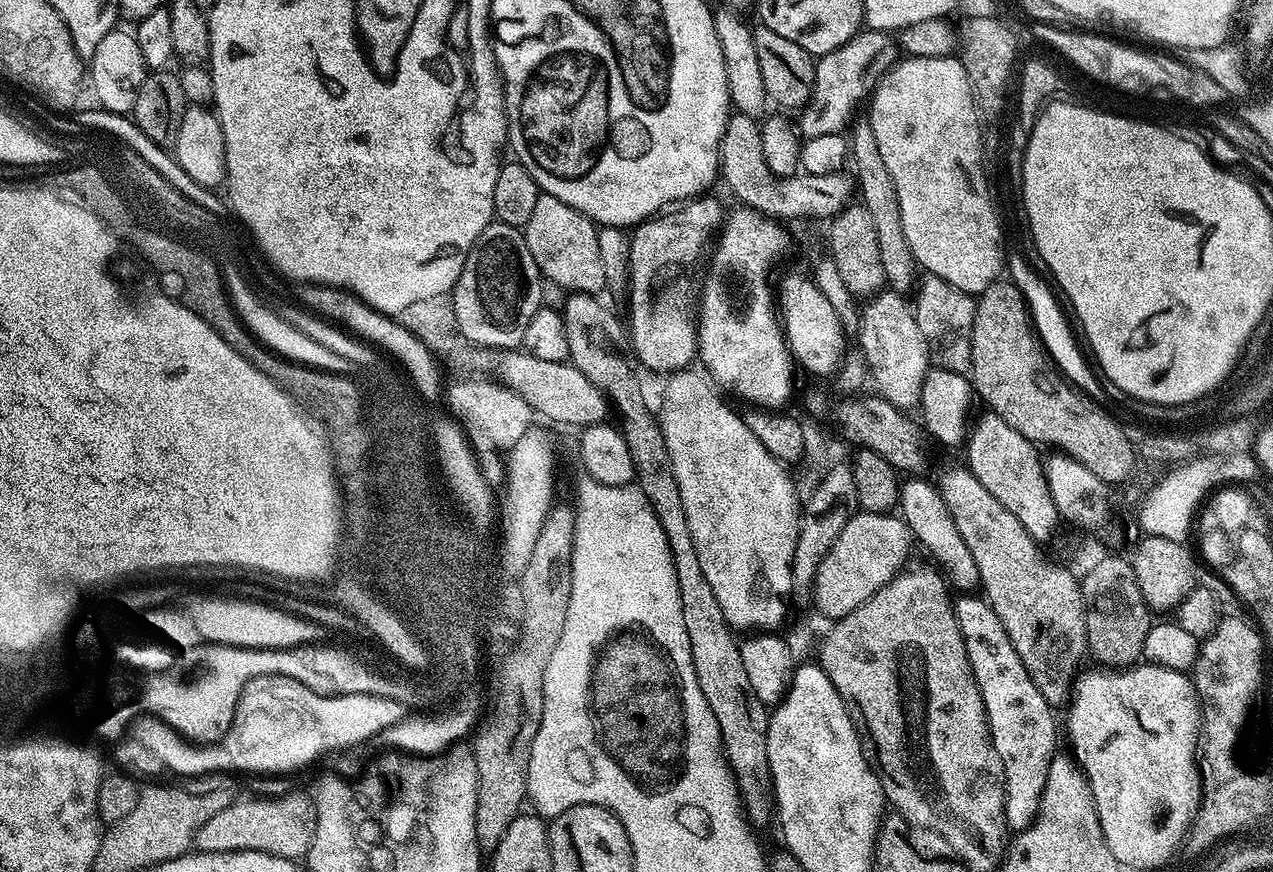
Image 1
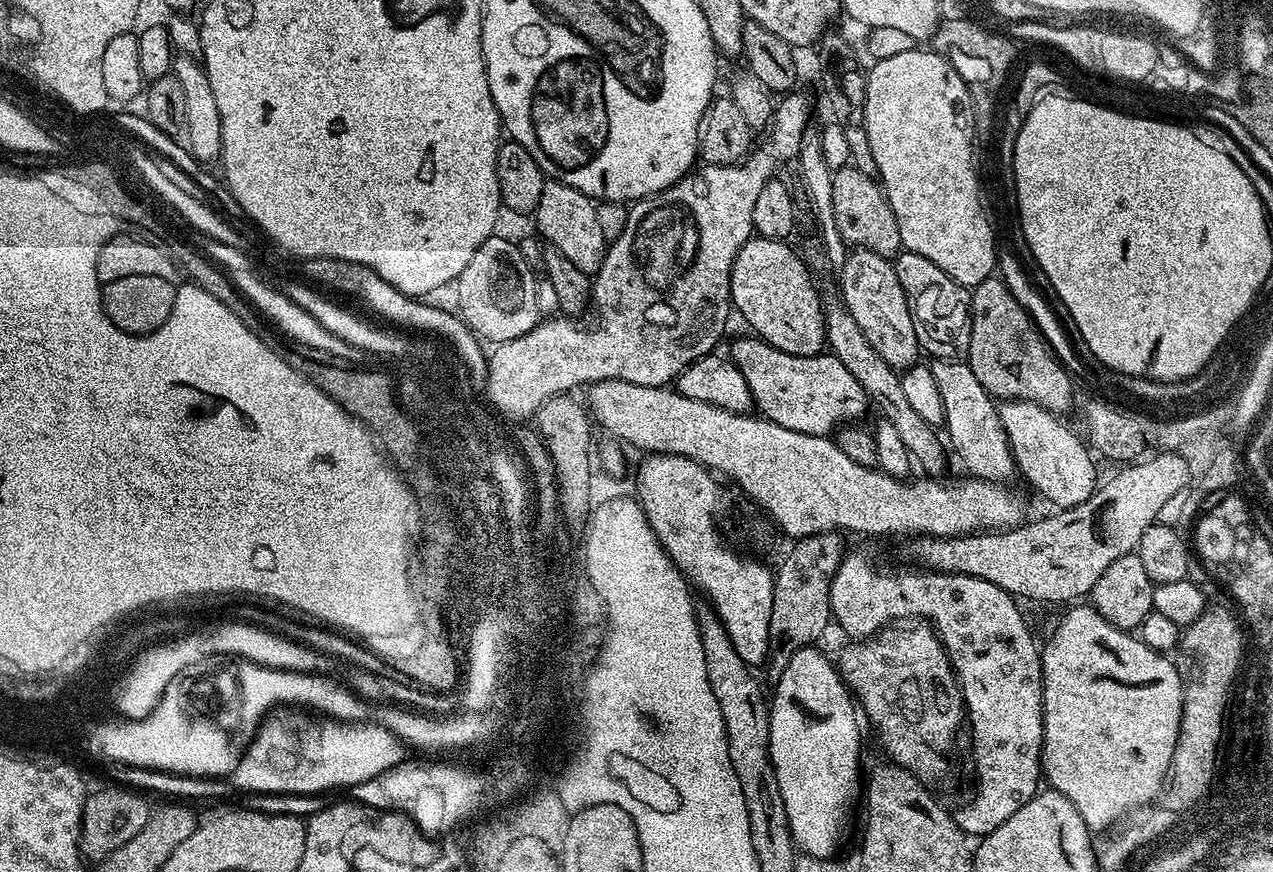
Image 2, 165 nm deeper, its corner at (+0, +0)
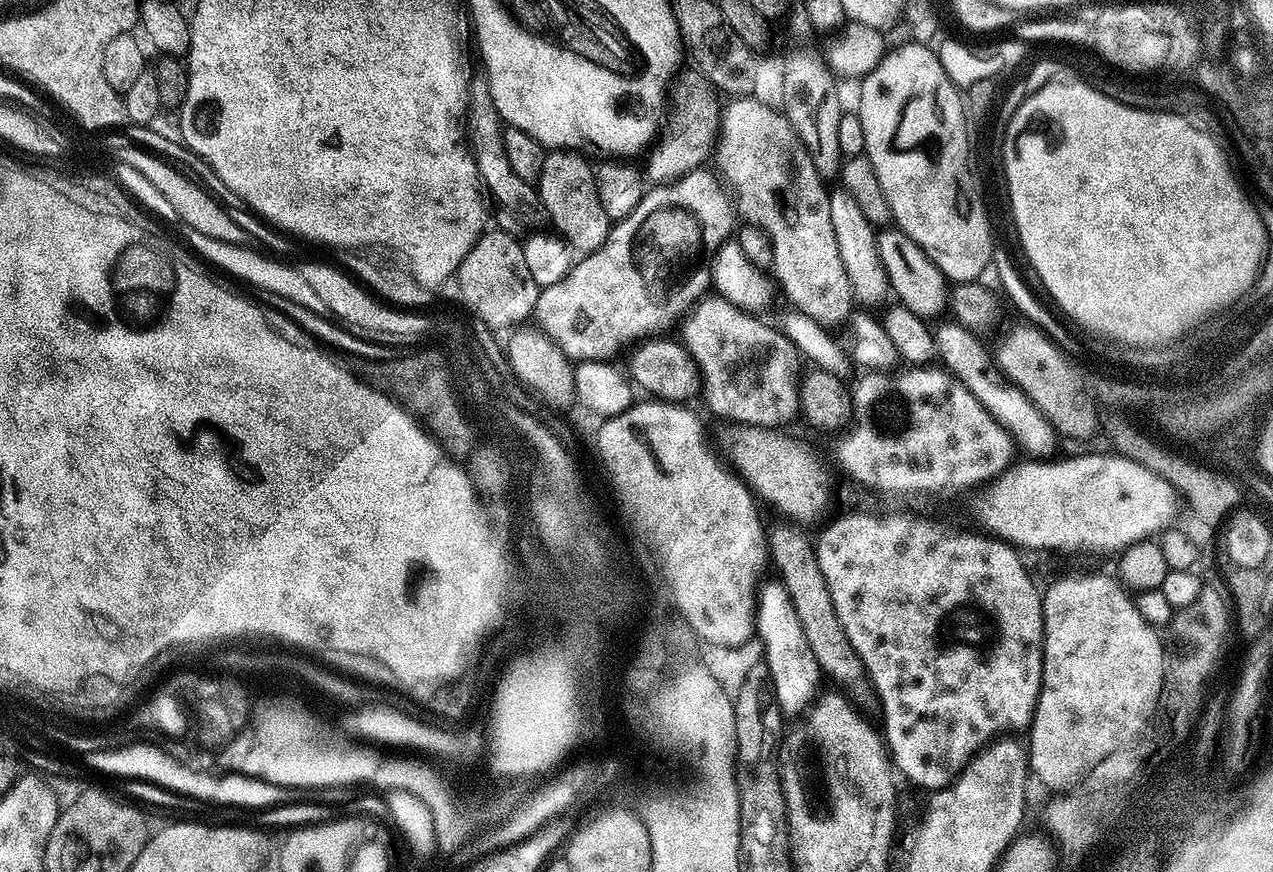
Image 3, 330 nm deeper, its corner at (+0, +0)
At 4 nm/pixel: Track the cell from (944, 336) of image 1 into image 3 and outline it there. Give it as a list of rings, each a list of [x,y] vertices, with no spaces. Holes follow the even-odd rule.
[[[899,230],[881,231],[877,235],[877,246],[882,266],[888,275],[891,295],[897,296],[900,299],[897,301],[903,307],[909,308],[926,321],[931,321],[932,316],[940,316],[946,312],[950,304],[949,281],[938,270],[938,266],[934,266],[932,259],[907,234]]]

